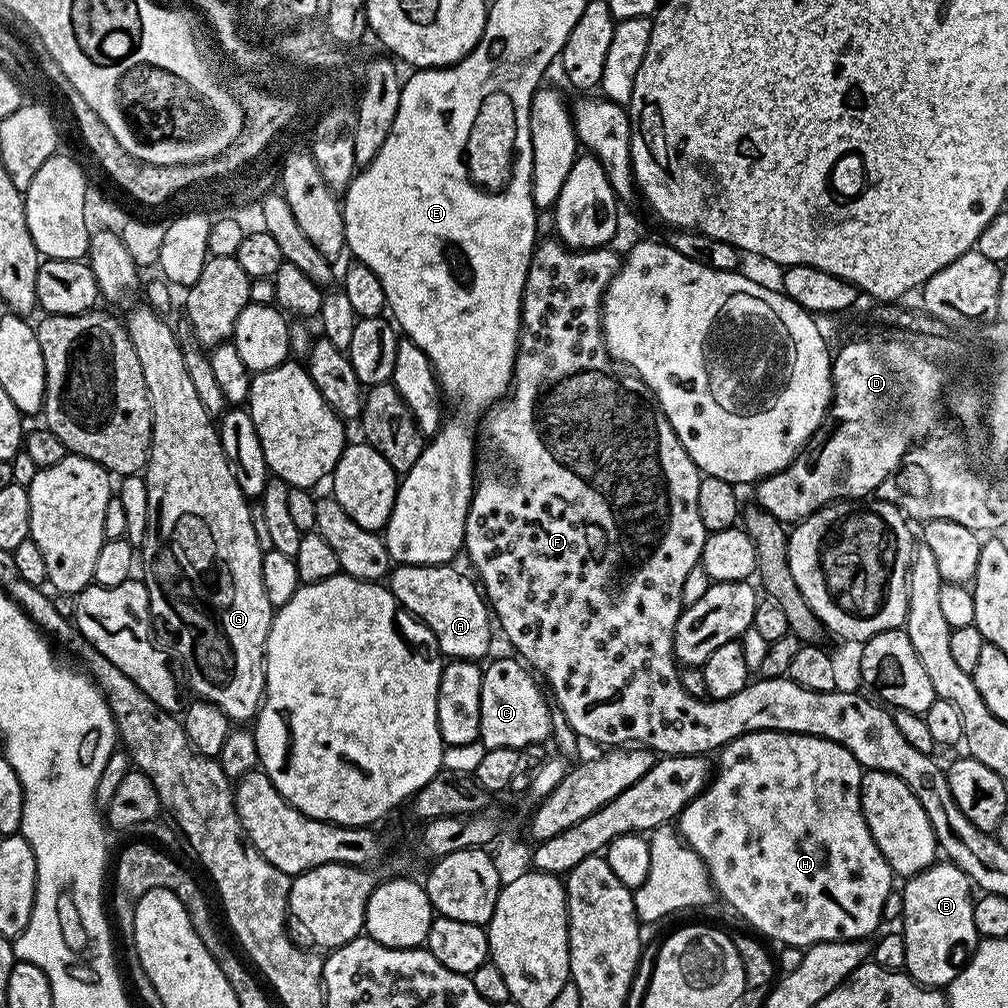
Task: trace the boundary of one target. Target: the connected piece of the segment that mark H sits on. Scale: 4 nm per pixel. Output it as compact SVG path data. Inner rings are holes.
M747 732L737 740L731 740L725 748L719 749L719 756L720 768L718 764L712 779L708 781L708 787L680 811L678 831L684 843L702 858L707 879L714 892L749 924L747 927L757 928L752 930L761 937L769 936L770 939L777 940L777 945L800 949L835 940L864 940L876 927L881 927L884 903L894 890L894 873L866 826L866 818L860 805L862 769L854 754L850 754L850 750L846 750L841 744L833 744L831 740L824 740L821 736L807 736L797 732Z

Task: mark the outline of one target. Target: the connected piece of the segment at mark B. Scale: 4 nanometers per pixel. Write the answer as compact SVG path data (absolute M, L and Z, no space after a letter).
M937 862L930 868L923 868L915 876L907 877L905 884L908 885L902 888L904 897L902 935L906 950L903 971L926 988L947 989L957 971L968 963L978 943L976 927L974 926L974 910L972 909L974 885L966 873L958 865L951 862Z

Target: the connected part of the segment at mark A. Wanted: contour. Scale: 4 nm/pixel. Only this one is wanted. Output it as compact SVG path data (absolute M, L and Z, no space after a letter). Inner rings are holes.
M429 562L393 567L390 572L390 591L403 611L405 608L410 615L417 616L432 631L445 657L479 661L492 644L494 624L490 619L490 608L473 577L463 576L448 566L444 562Z

